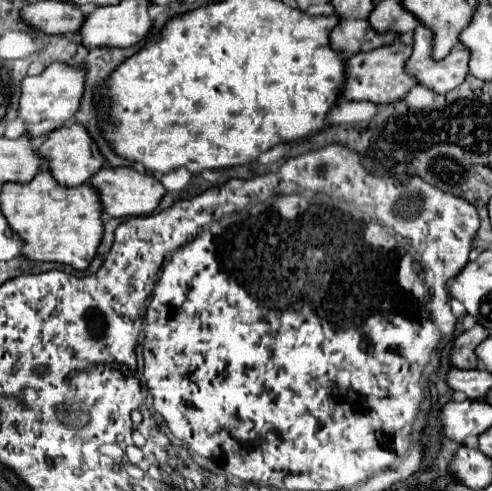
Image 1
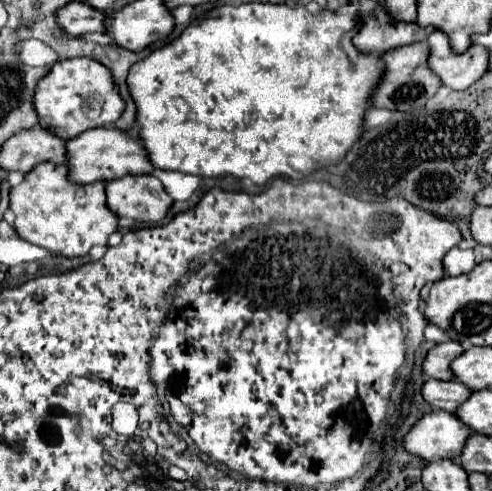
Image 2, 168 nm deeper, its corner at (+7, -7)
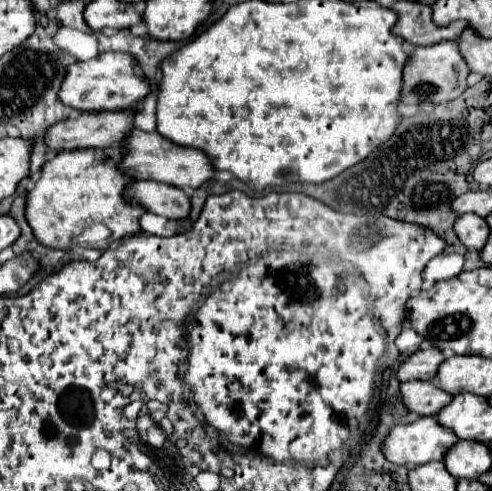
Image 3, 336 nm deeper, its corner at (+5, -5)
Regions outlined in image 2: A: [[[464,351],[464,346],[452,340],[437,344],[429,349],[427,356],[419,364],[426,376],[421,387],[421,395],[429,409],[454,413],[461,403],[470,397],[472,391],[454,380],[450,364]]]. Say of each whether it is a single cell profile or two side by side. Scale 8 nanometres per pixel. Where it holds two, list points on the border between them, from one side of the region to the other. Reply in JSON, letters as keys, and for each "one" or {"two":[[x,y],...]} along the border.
{"A":{"two":[[426,378],[440,379],[453,380]]}}

